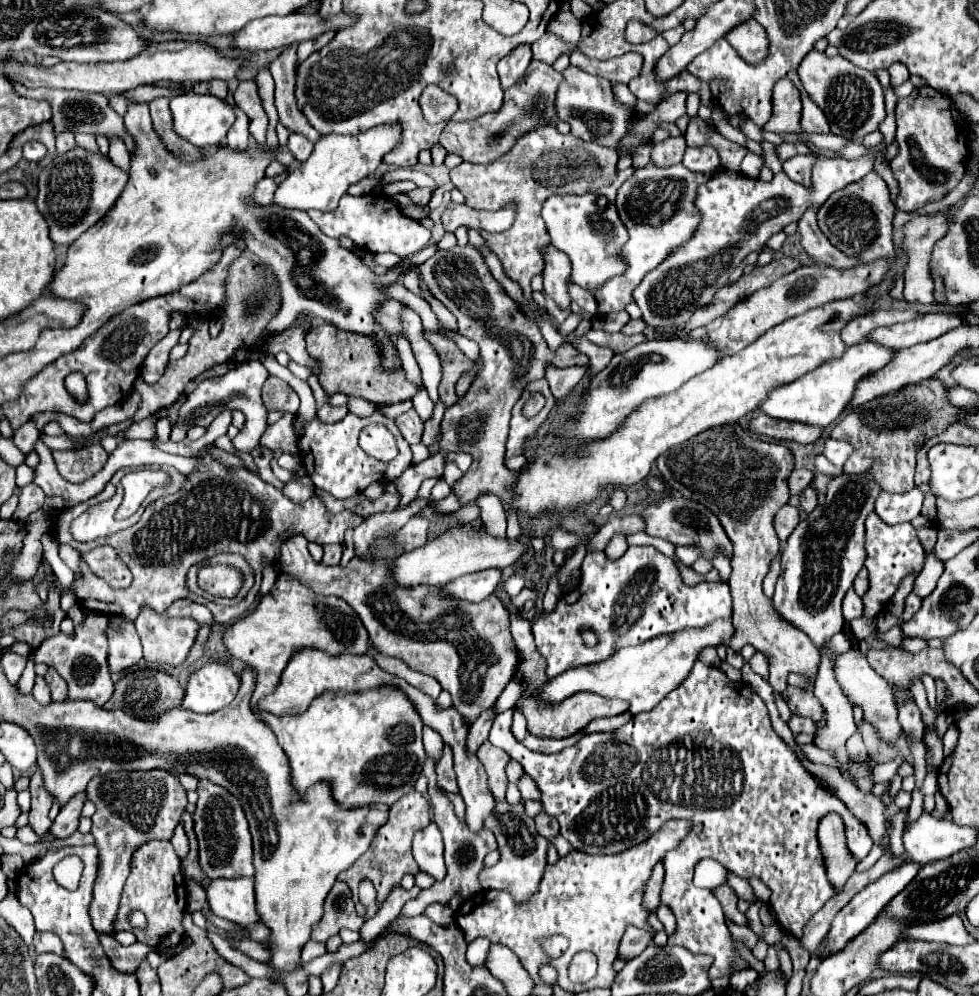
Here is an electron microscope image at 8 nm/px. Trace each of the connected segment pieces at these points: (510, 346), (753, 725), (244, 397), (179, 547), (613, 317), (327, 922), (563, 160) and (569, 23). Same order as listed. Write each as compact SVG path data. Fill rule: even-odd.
M470 244L436 252L420 266L418 272L430 294L456 316L460 334L468 340L478 342L482 354L482 370L472 382L466 396L460 398L460 402L456 402L454 406L446 408L442 418L442 438L438 454L416 466L410 466L406 474L402 474L402 478L394 480L400 492L397 510L408 506L416 498L416 490L424 480L434 478L434 474L442 474L444 458L448 452L468 452L472 454L474 462L470 470L464 472L464 476L452 486L452 492L458 496L462 506L476 502L482 494L496 494L506 510L508 526L512 526L508 528L508 534L516 536L520 532L520 524L516 512L512 510L512 484L516 482L518 472L506 468L504 464L510 410L520 398L524 386L530 380L544 376L546 362L552 362L558 368L566 368L576 364L588 364L588 356L578 352L568 342L564 342L558 352L550 352L536 322L524 316L520 306L516 306L516 302L506 294L502 284L496 282L490 274L482 252Z
M696 662L686 682L674 688L652 710L632 716L632 720L616 732L588 734L578 744L564 748L558 754L538 754L528 750L512 736L510 724L510 710L496 716L490 730L490 734L498 734L496 746L518 760L524 772L538 784L544 810L558 818L560 834L572 844L574 850L588 854L614 854L644 842L670 818L686 818L692 822L688 838L684 838L684 842L680 842L680 846L662 860L666 868L662 904L672 908L678 922L676 932L668 936L668 944L682 946L692 954L712 956L714 962L708 968L710 980L738 972L746 968L746 964L742 966L742 958L732 948L719 901L710 890L702 890L692 884L692 874L698 860L714 858L720 860L728 872L740 878L760 878L772 890L770 908L774 910L778 924L788 934L800 938L804 924L834 896L834 888L824 874L824 862L816 838L820 818L828 812L842 816L846 826L846 842L858 860L862 860L874 844L866 824L846 808L830 786L822 784L812 772L808 772L794 752L778 738L770 724L764 700L752 692L750 686L730 682L728 676L716 666Z
M252 360L252 362L242 362L234 368L234 372L228 372L220 378L208 378L202 380L198 384L198 388L194 392L188 394L186 402L180 406L178 410L178 420L172 424L172 442L180 442L186 438L188 428L192 426L208 426L222 410L240 410L246 416L246 424L242 428L242 432L232 440L236 452L252 452L258 446L258 440L262 436L262 432L266 430L266 414L268 410L264 408L262 400L260 400L260 390L268 378L268 370L264 368L262 362Z
M202 456L202 460L204 460L204 466L200 468L200 472L190 474L188 482L184 484L180 492L166 496L162 500L156 500L154 504L150 504L150 508L144 510L140 522L112 536L106 536L88 544L74 540L70 526L82 512L86 512L86 502L66 510L60 516L58 532L56 532L58 542L70 544L80 552L86 552L100 544L110 544L112 548L116 548L116 552L122 556L122 560L126 562L126 566L130 568L134 576L134 582L130 584L130 588L112 590L110 586L102 586L102 580L92 576L88 566L82 562L80 570L84 578L80 582L74 582L72 586L82 608L100 610L108 614L124 614L130 620L134 620L138 618L142 606L148 606L158 614L164 614L172 602L188 598L212 610L214 620L218 624L230 624L246 616L246 612L254 606L256 596L260 592L264 562L274 562L274 564L278 562L280 548L286 540L284 534L298 528L298 534L302 534L308 542L316 542L322 546L344 544L346 530L354 530L364 522L362 516L356 516L352 512L330 514L316 496L308 498L304 504L294 504L278 488L264 482L254 472L226 470L218 466L218 462L214 462L210 456ZM218 552L242 554L254 568L256 584L248 592L248 596L236 606L218 606L210 600L204 600L202 596L188 592L184 586L188 568Z
M622 310L618 314L610 314L610 318L592 318L592 328L600 328L604 332L620 332L628 324L628 320L628 312Z
M338 880L326 898L322 920L318 922L318 926L312 928L312 940L326 942L330 936L338 934L342 928L356 930L362 926L362 922L364 918L360 918L354 910L350 888L346 886L346 882Z
M536 126L534 130L522 134L506 154L498 156L490 164L462 162L458 168L450 170L450 178L454 186L464 194L466 204L472 208L502 210L508 204L514 204L514 224L500 234L482 232L482 238L486 240L488 248L500 258L506 274L516 280L522 286L524 296L532 300L530 280L532 276L544 272L544 248L552 242L540 216L544 200L554 194L580 196L606 188L616 180L616 164L618 152L612 148L580 140L572 134L564 136L556 130L556 126Z
M559 10L550 20L547 30L560 36L562 40L577 44L581 36L582 22L572 12Z

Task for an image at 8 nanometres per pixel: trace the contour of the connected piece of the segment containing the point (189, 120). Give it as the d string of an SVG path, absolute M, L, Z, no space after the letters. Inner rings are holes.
M186 92L186 94L178 94L170 100L170 110L174 116L174 130L186 138L188 142L192 142L194 146L216 146L226 138L226 132L230 130L230 126L236 120L234 108L226 102L220 100L212 94L194 94L194 92Z

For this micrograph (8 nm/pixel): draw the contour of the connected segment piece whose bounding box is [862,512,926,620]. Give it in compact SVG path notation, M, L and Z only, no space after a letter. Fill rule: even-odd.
M870 512L870 516L866 518L866 540L864 540L864 550L866 550L866 562L864 566L868 568L870 574L870 588L868 592L862 596L864 602L864 618L876 618L884 606L888 604L888 600L894 596L894 592L898 590L900 582L922 570L926 552L916 536L916 530L912 524L896 524L890 526L886 522L882 522L882 518L878 518L876 512Z

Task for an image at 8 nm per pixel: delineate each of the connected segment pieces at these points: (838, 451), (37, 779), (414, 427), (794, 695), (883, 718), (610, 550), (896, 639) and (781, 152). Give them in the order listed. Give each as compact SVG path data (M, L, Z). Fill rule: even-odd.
M828 438L826 444L824 444L824 452L822 452L822 454L828 458L828 462L832 462L832 464L838 466L838 468L842 468L852 450L854 450L854 448L852 448L848 442Z
M38 770L34 772L34 776L30 780L30 794L32 794L32 804L30 804L30 812L28 812L28 824L42 838L50 830L50 824L52 824L48 820L48 810L52 806L52 798L50 798L50 794L46 794L46 790L42 790L42 774L38 774Z
M408 410L401 414L396 418L395 422L408 444L418 444L420 442L424 424L422 424L422 420L418 418L418 414L414 410Z
M788 686L782 692L784 700L790 706L792 714L800 714L800 716L808 716L814 720L814 724L820 724L824 718L824 708L818 702L818 698L812 694L812 690L800 690L800 688L792 688Z
M850 650L842 656L836 658L836 680L840 682L842 686L842 692L848 696L850 702L854 704L860 704L862 710L864 710L864 720L874 724L880 740L892 744L900 734L902 734L902 728L896 720L898 716L898 710L896 710L896 698L888 686L888 682L884 678L880 678L868 664L868 660L856 652L856 650Z
M624 534L612 536L612 540L610 540L608 546L604 548L604 554L606 554L608 558L620 558L624 552L626 552L626 538L624 538Z
M896 624L896 626L892 626L886 634L880 634L880 638L886 640L888 644L892 644L892 646L900 646L902 640L904 640L904 634L902 634L902 628Z
M780 144L780 146L778 146L778 156L780 156L780 160L792 158L792 156L796 156L796 154L814 154L814 156L818 156L818 154L812 152L806 144Z

